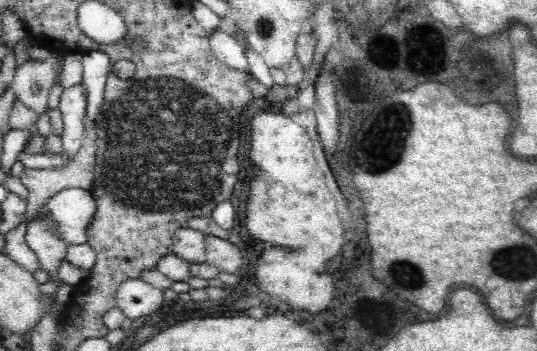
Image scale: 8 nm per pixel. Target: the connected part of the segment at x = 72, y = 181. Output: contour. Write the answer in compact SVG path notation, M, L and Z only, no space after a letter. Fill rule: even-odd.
M96 121L84 122L84 132L82 134L82 145L77 154L74 156L74 161L68 164L68 167L58 168L57 170L45 170L38 172L31 172L27 170L24 174L21 174L20 180L28 187L29 196L27 198L28 207L26 220L29 220L39 208L45 206L48 198L51 198L53 194L61 192L65 189L83 189L91 191L94 182L94 166L96 163Z

